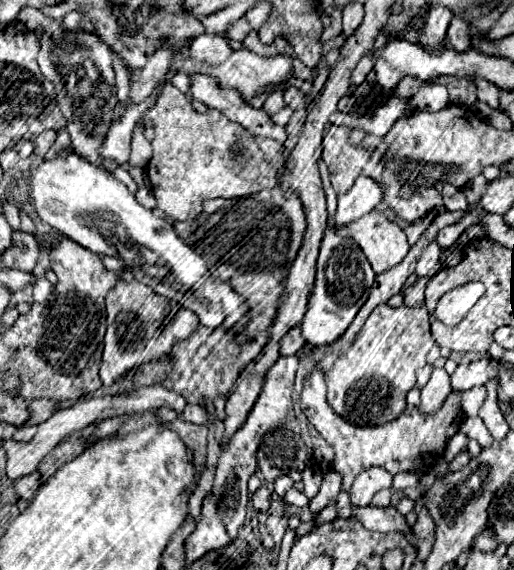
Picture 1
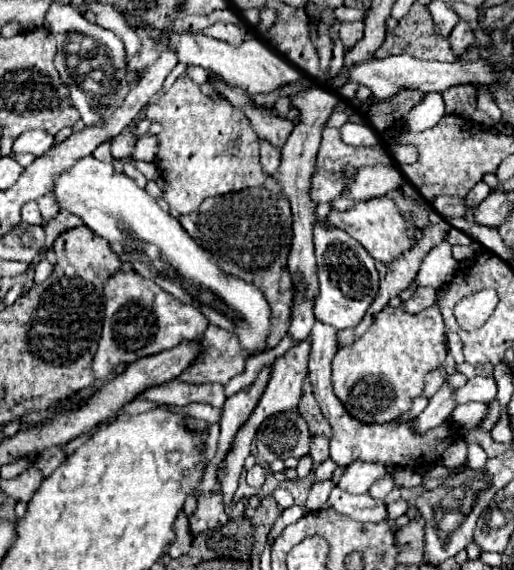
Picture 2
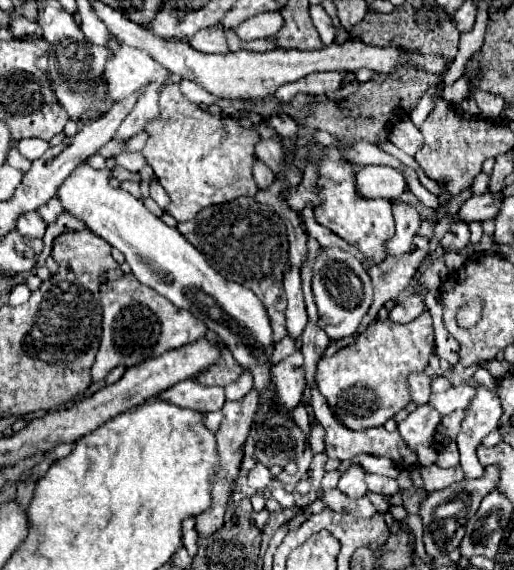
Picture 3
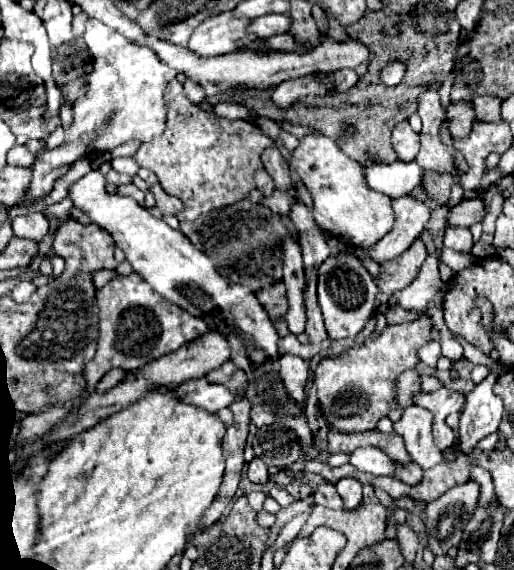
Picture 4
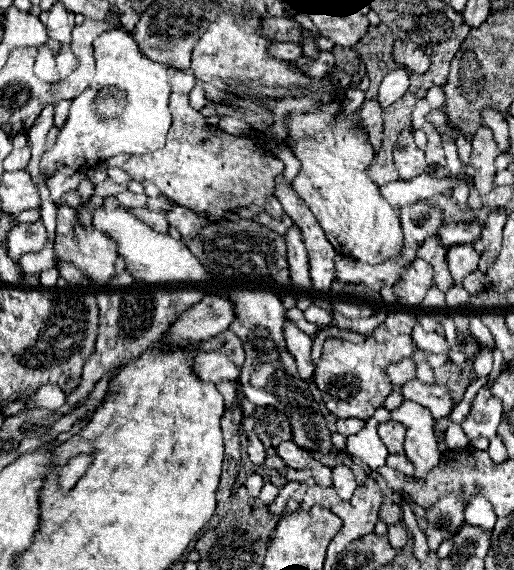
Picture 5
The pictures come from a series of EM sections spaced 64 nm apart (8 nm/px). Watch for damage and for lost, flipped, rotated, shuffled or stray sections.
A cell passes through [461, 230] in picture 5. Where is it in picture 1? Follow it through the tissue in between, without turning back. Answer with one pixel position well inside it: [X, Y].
[501, 193]

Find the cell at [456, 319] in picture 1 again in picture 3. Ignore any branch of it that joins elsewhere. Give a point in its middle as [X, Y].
[467, 317]

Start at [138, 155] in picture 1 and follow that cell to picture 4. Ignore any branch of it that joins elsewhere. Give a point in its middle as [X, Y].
[123, 165]

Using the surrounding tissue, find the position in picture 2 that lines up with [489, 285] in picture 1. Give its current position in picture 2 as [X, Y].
[505, 293]

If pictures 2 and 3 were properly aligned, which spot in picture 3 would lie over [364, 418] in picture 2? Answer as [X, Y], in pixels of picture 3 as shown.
[359, 422]

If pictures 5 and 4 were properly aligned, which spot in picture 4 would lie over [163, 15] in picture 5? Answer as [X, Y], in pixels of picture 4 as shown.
[159, 4]

